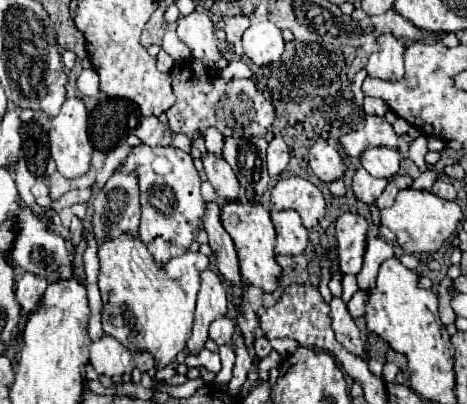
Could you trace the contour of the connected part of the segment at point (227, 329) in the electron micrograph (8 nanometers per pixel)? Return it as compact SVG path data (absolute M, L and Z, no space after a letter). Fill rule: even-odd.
M227 316L223 318L217 318L211 328L209 328L209 338L215 340L219 346L223 344L231 344L231 338L233 338L233 332L235 332L235 322Z

